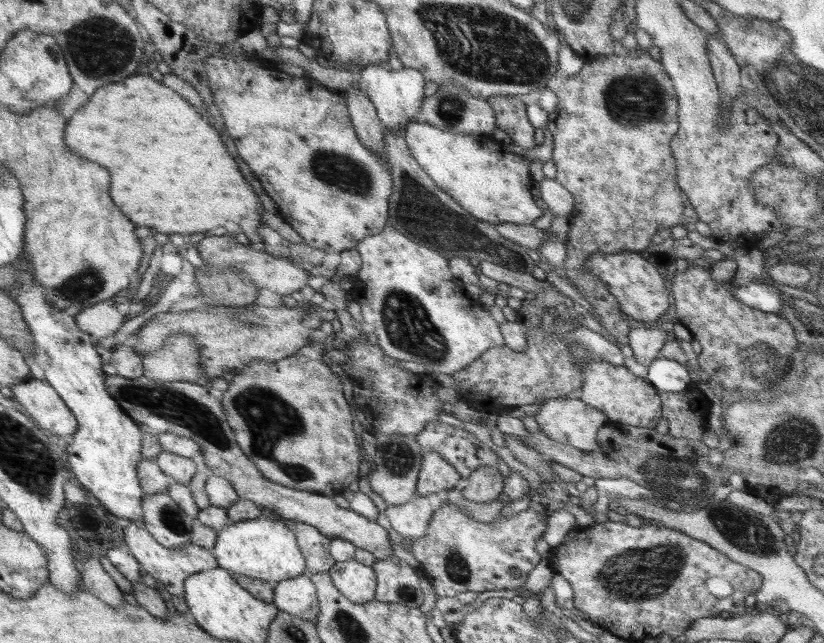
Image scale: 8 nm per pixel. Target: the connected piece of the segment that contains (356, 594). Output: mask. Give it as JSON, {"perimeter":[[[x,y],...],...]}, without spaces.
{"perimeter":[[[355,559],[335,561],[330,575],[335,587],[354,604],[364,604],[375,598],[377,576],[372,567]]]}

